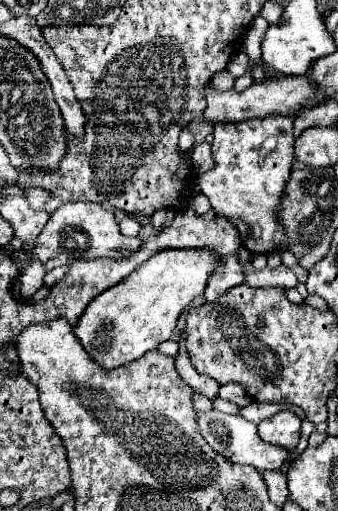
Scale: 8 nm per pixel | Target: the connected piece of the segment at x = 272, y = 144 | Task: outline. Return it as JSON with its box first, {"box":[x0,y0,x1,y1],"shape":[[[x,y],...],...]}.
{"box":[198,116,294,254],"shape":[[[284,116],[224,122],[214,128],[212,158],[214,168],[198,176],[200,192],[210,200],[216,216],[230,220],[252,254],[272,254],[288,250],[286,232],[278,220],[280,198],[294,164],[294,120]]]}

